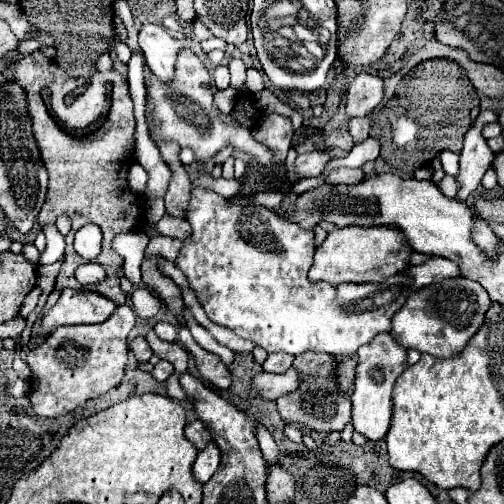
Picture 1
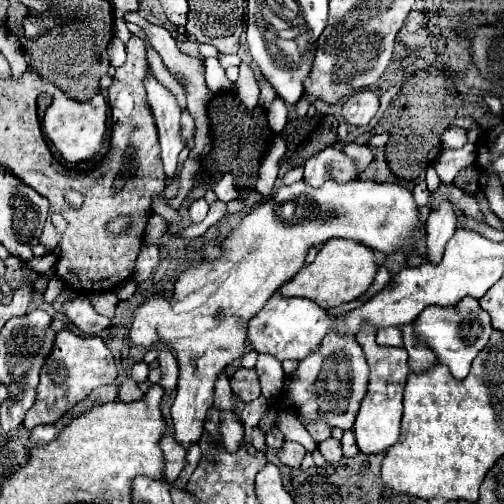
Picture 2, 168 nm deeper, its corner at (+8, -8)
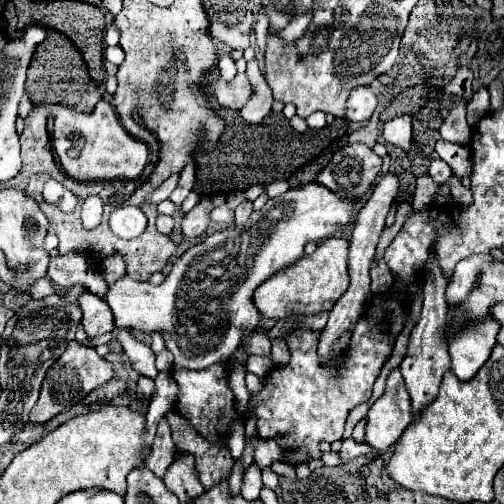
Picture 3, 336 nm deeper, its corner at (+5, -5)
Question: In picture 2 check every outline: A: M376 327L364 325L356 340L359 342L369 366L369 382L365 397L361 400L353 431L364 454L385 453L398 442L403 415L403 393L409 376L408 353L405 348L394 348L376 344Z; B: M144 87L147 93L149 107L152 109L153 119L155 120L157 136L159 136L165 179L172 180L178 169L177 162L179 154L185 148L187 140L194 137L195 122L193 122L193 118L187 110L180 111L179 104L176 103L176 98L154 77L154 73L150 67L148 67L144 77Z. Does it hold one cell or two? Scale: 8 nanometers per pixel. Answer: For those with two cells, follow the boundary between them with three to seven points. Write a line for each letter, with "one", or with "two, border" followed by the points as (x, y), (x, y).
A: one
B: two, border (181, 111), (180, 134), (185, 142)

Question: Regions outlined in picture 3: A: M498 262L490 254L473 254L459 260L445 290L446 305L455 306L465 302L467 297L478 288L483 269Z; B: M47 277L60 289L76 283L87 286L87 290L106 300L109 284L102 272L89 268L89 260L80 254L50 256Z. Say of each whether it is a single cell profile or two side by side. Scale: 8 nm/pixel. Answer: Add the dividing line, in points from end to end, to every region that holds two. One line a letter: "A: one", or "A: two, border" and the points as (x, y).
A: one
B: one

